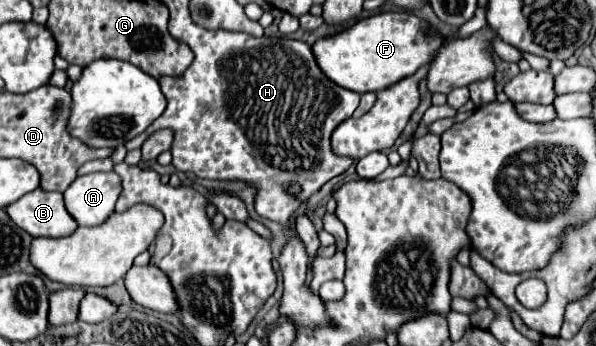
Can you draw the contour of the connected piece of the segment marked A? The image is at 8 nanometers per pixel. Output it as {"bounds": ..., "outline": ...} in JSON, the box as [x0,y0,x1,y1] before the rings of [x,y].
{"bounds":[65,171,121,225],"outline":[[[115,171],[81,175],[65,191],[65,207],[79,225],[97,225],[115,211],[121,189]]]}

